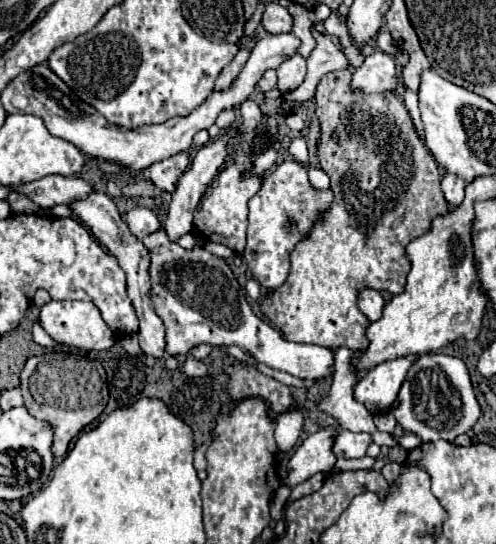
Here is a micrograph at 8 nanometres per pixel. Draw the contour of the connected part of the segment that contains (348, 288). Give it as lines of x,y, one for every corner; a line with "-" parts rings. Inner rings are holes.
334,70
330,74
326,74
318,88
316,88
316,96
314,96
314,102
316,102
316,118
320,120
320,128
322,128
322,136
320,136
320,146
318,146
318,160
320,160
320,166
322,170
330,176
330,188
334,190
334,204
330,208
330,212
326,212
324,220
320,224
316,224
310,232
310,236
306,240
302,240
298,244
298,248
294,248
292,256
290,256
290,262
292,262
292,270
290,270
290,276
288,280
276,288
276,290
270,290
266,292
266,296
262,298
260,302
260,312
270,320
270,322
276,322
276,326
280,328
282,332
282,338
288,340
288,342
300,342
300,344
318,344
318,346
326,346
326,348
350,348
350,350
366,350
370,340
366,336
366,326
369,324
369,320
366,320
366,316
360,314
360,310
356,308
358,304
358,292
364,290
364,288
374,288
374,290
386,290
390,294
402,294
404,288
406,288
406,276
410,271
410,260
406,256
406,246
420,238
422,234
426,234
432,226
432,220
436,216
446,216
448,214
448,204
444,200
444,194
440,190
440,172
438,172
438,164
434,160
434,156
430,154
430,150
424,146
424,142
418,138
414,126
412,126
412,120
410,120
410,114
406,110
406,106
396,98
396,96
370,96
370,100
354,100
354,96
350,96
350,92
346,92
346,84
350,84
350,72
348,70
-
332,132
338,132
338,136
342,136
342,144
338,144
338,140
332,138

